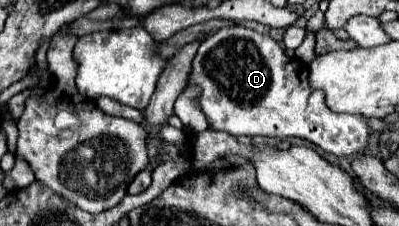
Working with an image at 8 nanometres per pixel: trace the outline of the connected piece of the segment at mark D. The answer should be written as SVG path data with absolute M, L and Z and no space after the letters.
M239 25L239 27L223 27L211 33L203 41L203 45L199 47L193 59L191 81L203 89L199 103L203 107L203 113L211 129L227 131L231 135L249 135L249 137L255 137L255 135L275 137L275 139L299 137L337 157L353 157L353 155L363 153L373 131L367 125L367 119L357 117L357 115L333 113L325 105L323 91L315 91L309 87L307 75L309 75L307 65L303 65L297 59L287 57L281 45L273 37L261 35L253 29Z

